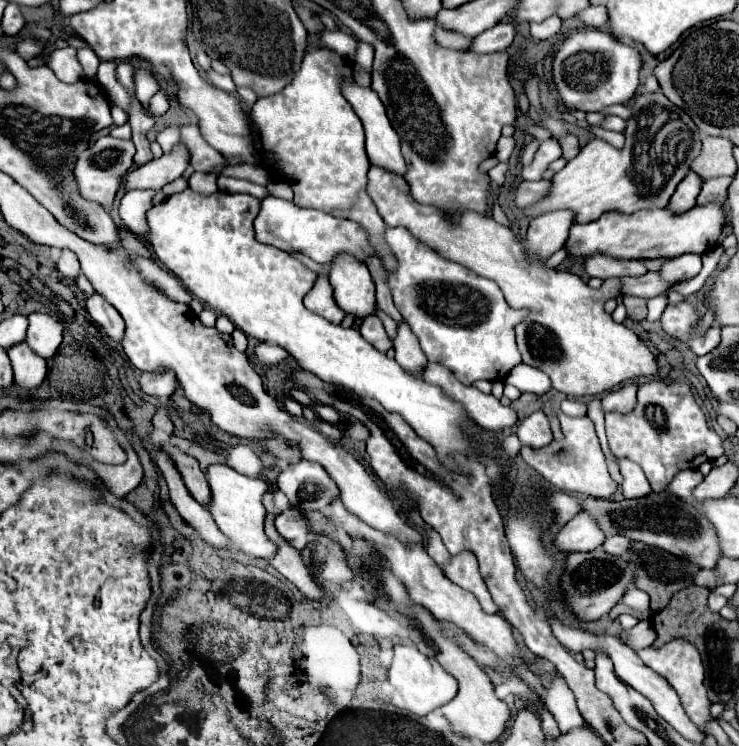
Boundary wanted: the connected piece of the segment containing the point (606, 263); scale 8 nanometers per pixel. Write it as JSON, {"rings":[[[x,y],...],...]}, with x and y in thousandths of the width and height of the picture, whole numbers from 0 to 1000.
{"rings":[[[801,340],[790,349],[790,362],[806,373],[828,373],[828,370],[869,370],[874,367],[874,357],[866,349],[836,349],[823,340]]]}

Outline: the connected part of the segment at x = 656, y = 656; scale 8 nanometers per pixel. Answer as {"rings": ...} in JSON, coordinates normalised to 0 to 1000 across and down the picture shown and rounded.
{"rings":[[[912,855],[907,858],[904,863],[896,863],[893,869],[885,869],[885,866],[877,866],[877,869],[869,869],[861,874],[866,879],[866,885],[871,890],[877,890],[885,901],[896,903],[901,912],[909,914],[912,925],[917,928],[920,933],[920,941],[928,952],[928,957],[934,960],[934,965],[950,979],[953,973],[963,965],[963,957],[961,957],[961,938],[958,938],[958,930],[955,930],[955,920],[953,920],[953,890],[950,890],[950,882],[947,882],[947,874],[945,869],[928,858],[928,855]]]}

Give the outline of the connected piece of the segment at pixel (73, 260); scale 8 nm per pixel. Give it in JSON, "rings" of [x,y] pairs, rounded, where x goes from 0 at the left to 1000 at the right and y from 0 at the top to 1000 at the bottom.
{"rings":[[[87,332],[81,335],[81,346],[78,346],[78,362],[87,373],[103,373],[106,365],[108,365],[108,354],[106,354],[106,346],[97,335]]]}

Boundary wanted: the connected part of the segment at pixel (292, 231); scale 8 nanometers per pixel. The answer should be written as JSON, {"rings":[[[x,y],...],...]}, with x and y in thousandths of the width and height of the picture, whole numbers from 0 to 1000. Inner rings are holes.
{"rings":[[[360,263],[352,271],[352,284],[344,298],[344,306],[346,306],[346,319],[352,324],[368,327],[384,338],[409,338],[422,349],[428,349],[430,354],[447,354],[447,349],[460,338],[471,338],[487,346],[490,351],[495,349],[495,343],[506,340],[506,332],[501,330],[498,316],[487,300],[476,295],[455,292],[436,282],[406,279],[398,271],[371,265],[371,263]]]}

